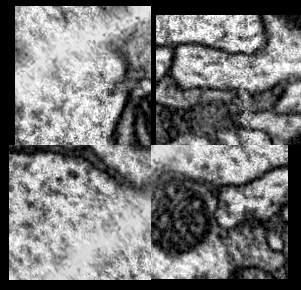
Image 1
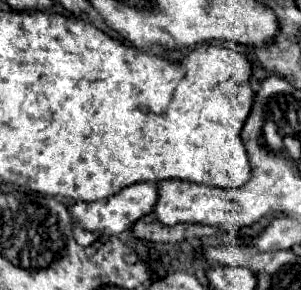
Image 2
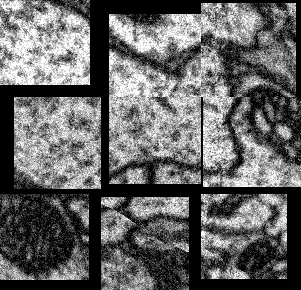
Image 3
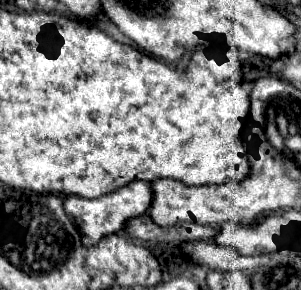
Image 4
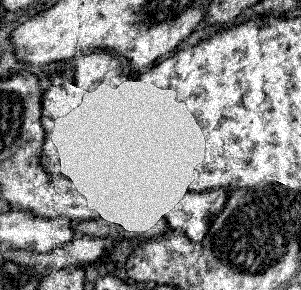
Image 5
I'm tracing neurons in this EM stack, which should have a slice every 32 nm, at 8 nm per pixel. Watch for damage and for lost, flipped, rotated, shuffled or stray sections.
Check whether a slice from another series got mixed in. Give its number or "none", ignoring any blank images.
none

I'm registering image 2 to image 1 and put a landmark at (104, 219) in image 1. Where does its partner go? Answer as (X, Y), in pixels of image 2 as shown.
(101, 76)

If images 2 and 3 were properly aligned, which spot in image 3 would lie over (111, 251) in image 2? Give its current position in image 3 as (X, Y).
(112, 261)

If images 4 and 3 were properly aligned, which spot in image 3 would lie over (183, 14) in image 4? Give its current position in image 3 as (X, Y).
(178, 20)

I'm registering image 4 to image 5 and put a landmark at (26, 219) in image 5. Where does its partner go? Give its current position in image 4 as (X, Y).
(262, 223)

